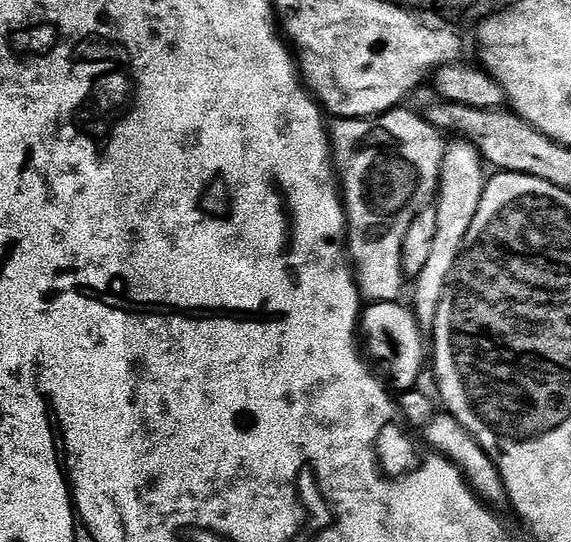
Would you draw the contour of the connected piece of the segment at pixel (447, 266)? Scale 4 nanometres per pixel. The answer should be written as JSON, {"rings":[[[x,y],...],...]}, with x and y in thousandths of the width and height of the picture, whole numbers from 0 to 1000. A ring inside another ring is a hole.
{"rings":[[[811,258],[792,260],[783,264],[778,279],[771,339],[760,365],[767,391],[767,428],[760,434],[760,450],[753,472],[746,478],[746,494],[739,494],[739,502],[732,502],[725,517],[729,537],[722,542],[722,557],[718,555],[720,570],[729,574],[736,605],[744,613],[755,611],[764,600],[767,561],[774,561],[774,546],[795,502],[795,487],[813,463],[813,445],[823,428],[823,413],[830,413],[830,399],[837,399],[837,376],[844,376],[844,354],[851,334],[851,301],[830,273],[830,266]]]}

